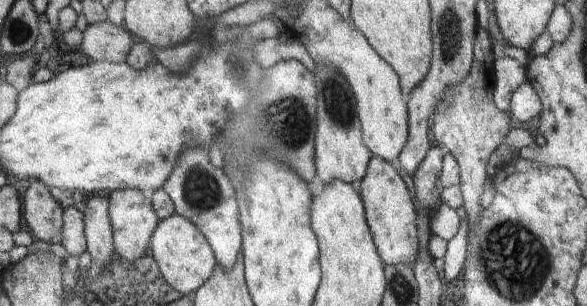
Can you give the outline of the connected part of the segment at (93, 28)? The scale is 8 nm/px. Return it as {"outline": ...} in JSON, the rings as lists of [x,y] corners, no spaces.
{"outline":[[[108,20],[88,26],[80,50],[95,62],[126,63],[133,45],[128,29]]]}

